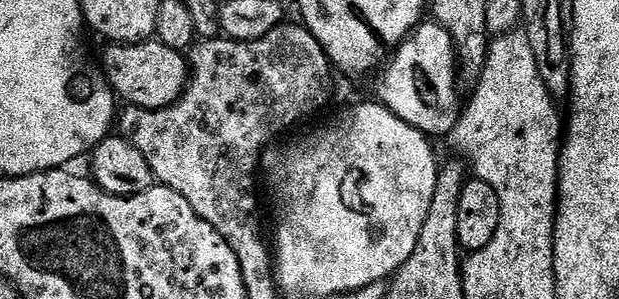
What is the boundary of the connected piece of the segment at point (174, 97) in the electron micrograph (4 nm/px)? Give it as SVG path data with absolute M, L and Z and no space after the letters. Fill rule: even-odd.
M144 40L141 42L129 42L118 47L119 50L119 86L117 82L117 94L124 98L127 106L139 106L142 110L160 110L166 106L172 106L178 102L189 81L189 62L184 51L174 50L158 40Z

